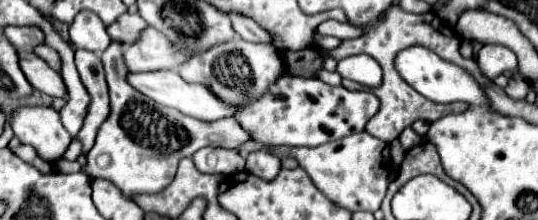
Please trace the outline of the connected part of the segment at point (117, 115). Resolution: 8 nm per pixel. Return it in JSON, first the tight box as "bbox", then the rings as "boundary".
{"bbox":[84,40,248,198],"boundary":[[[116,40],[102,52],[102,64],[106,70],[106,82],[110,90],[110,116],[100,126],[96,144],[88,152],[84,172],[92,178],[108,178],[126,198],[138,194],[158,194],[162,192],[176,176],[178,162],[186,156],[192,156],[204,146],[222,146],[238,148],[248,140],[248,132],[236,124],[236,118],[224,118],[216,122],[202,122],[190,116],[184,116],[172,108],[154,104],[140,92],[136,92],[128,82],[122,60],[122,46]]]}

